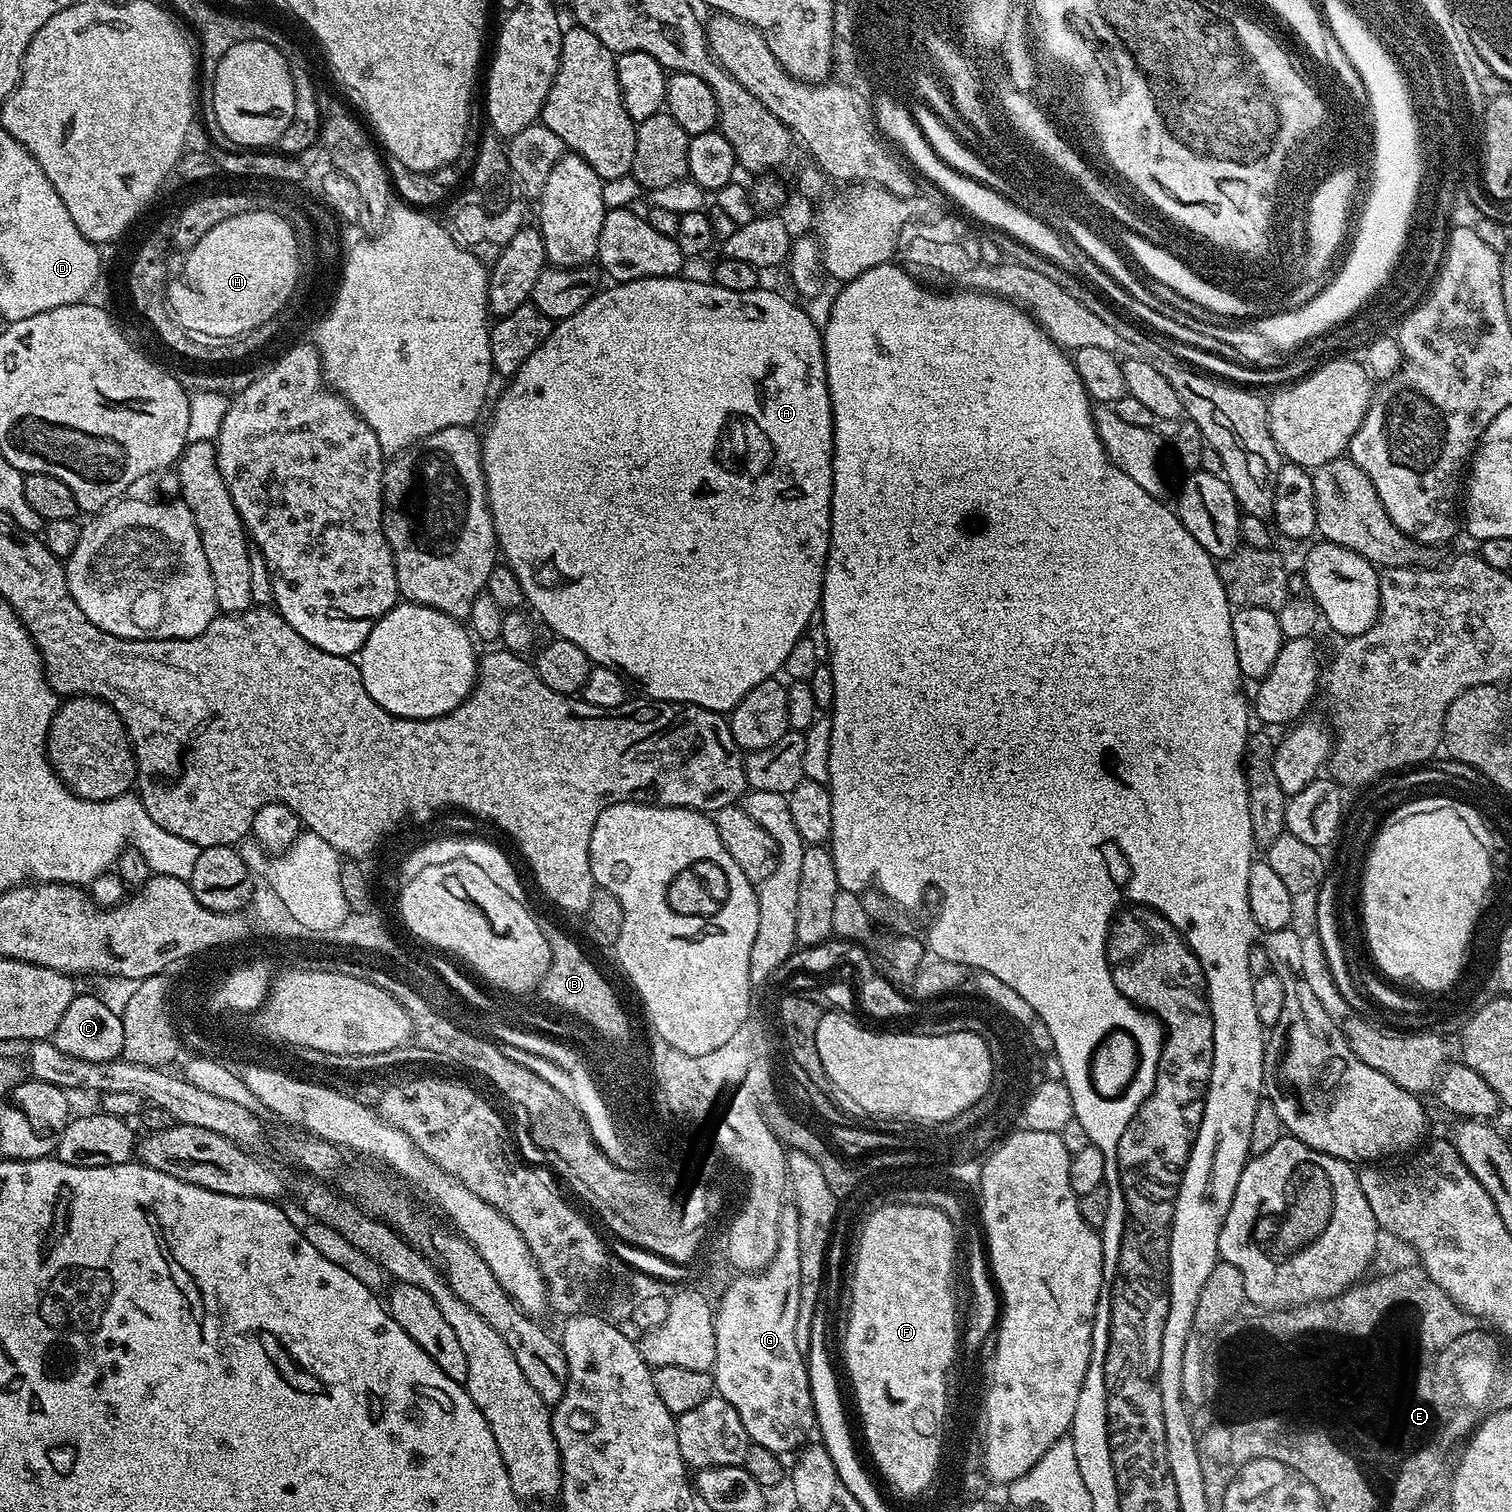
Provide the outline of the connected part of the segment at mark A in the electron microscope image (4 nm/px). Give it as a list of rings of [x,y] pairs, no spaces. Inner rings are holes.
[[[683,275],[659,276],[658,278],[638,278],[613,283],[613,288],[601,287],[574,314],[559,321],[553,327],[550,338],[526,358],[516,375],[507,381],[508,389],[496,400],[492,421],[482,432],[480,463],[484,465],[484,481],[488,491],[488,509],[494,522],[496,543],[503,563],[522,582],[522,592],[527,607],[553,633],[553,637],[572,642],[588,655],[593,665],[614,670],[625,680],[636,684],[645,692],[645,697],[653,700],[670,700],[678,704],[697,704],[721,714],[731,713],[754,686],[773,679],[783,669],[786,654],[794,642],[808,630],[810,616],[820,607],[820,595],[824,585],[824,567],[828,561],[830,530],[832,529],[832,403],[826,382],[826,358],[824,357],[824,338],[821,329],[807,314],[803,307],[791,304],[784,296],[771,292],[765,286],[758,286],[749,292],[726,290],[715,282],[704,280],[684,280]]]

